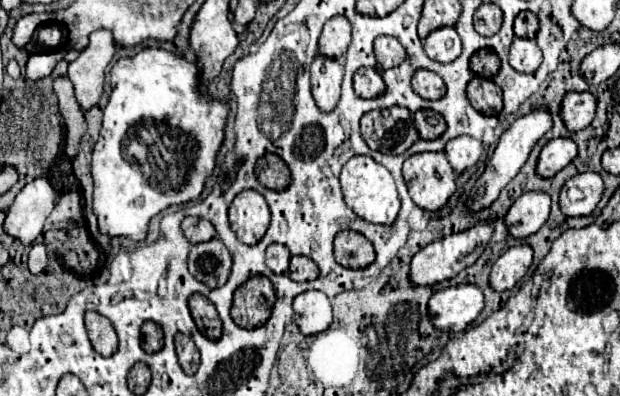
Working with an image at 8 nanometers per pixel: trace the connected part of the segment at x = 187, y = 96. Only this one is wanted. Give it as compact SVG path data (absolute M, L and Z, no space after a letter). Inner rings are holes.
M146 47L142 49L136 57L124 57L118 59L112 69L110 69L110 83L112 83L112 93L110 101L104 109L104 121L100 129L100 139L94 145L92 153L92 177L94 177L94 215L98 217L98 227L100 233L108 233L110 237L128 237L132 241L144 241L148 233L148 223L154 215L164 211L170 205L182 205L188 201L194 201L200 197L204 191L206 179L212 177L214 167L216 167L216 155L218 149L222 147L224 141L224 129L226 129L226 119L230 115L230 105L228 101L222 99L208 99L204 101L198 83L200 83L200 69L196 61L188 61L182 55L170 53L166 49L156 49L156 47ZM138 121L164 121L172 129L180 129L184 137L184 171L178 173L178 179L172 183L166 183L162 189L156 183L150 183L140 169L134 169L134 163L126 161L122 157L122 137L126 131L136 125Z

